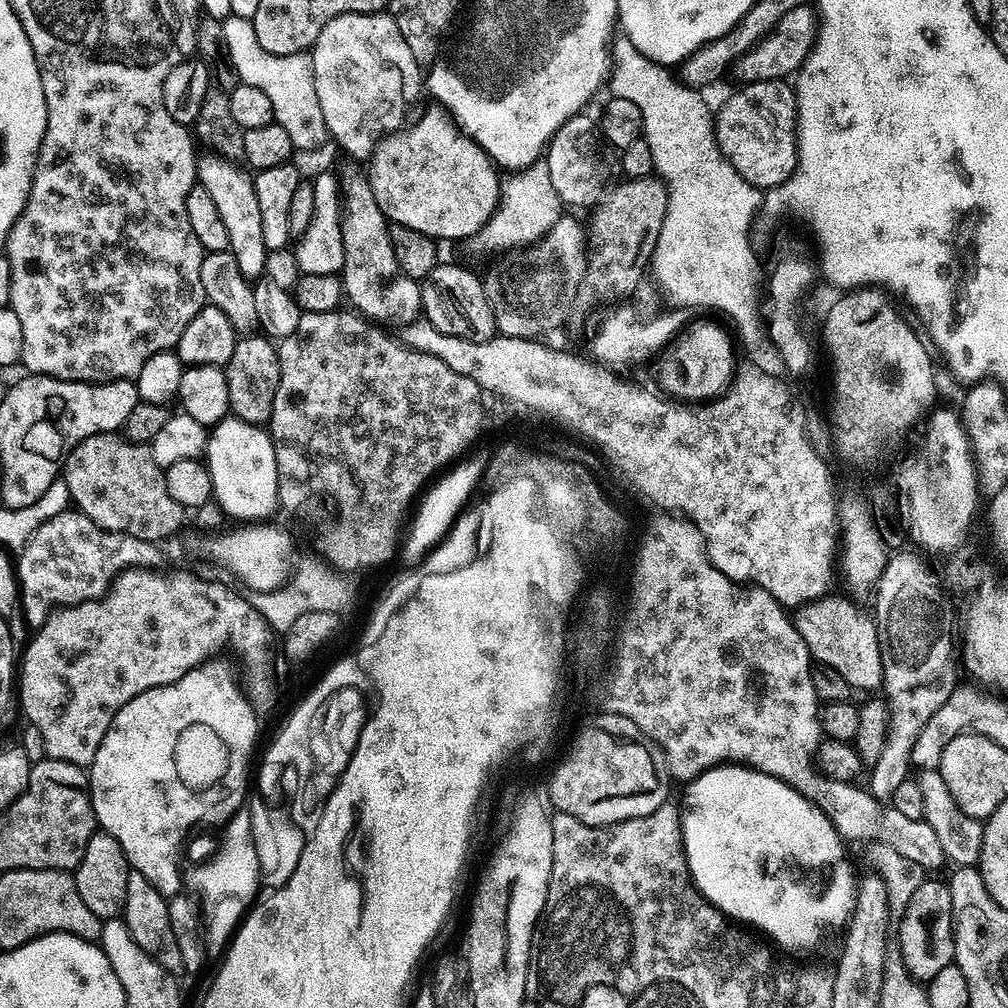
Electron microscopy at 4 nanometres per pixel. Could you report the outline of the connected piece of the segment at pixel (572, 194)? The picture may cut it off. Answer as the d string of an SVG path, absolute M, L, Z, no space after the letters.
M588 114L568 119L548 144L544 155L548 164L548 175L552 187L565 207L593 209L609 191L610 166L602 158L599 144L602 144L599 125L593 117L588 117Z

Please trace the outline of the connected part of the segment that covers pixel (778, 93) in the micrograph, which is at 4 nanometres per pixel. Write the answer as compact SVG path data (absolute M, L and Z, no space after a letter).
M768 79L744 84L730 98L730 130L716 134L715 145L741 178L761 190L777 188L797 166L797 100L789 81Z

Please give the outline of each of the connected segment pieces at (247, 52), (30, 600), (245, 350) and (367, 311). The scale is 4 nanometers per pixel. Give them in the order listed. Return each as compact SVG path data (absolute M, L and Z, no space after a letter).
M234 15L222 21L222 44L228 47L232 68L240 75L239 83L258 86L258 90L266 94L272 107L272 119L289 134L293 149L312 152L329 143L322 106L318 106L318 93L314 91L314 66L308 52L274 56L258 46L252 22Z
M78 510L42 522L28 539L27 546L18 552L20 604L29 629L41 628L54 610L101 599L116 577L129 569L159 569L164 556L156 548L159 547L151 540L108 532Z
M244 334L237 339L230 362L223 365L226 391L230 394L229 413L235 419L251 424L267 425L274 410L274 394L278 394L280 353L277 345L263 334Z
M363 171L348 172L342 176L340 225L344 251L342 279L347 303L352 303L349 305L373 325L411 325L421 315L420 285L400 271L394 258L394 248L390 246L390 222L382 214Z

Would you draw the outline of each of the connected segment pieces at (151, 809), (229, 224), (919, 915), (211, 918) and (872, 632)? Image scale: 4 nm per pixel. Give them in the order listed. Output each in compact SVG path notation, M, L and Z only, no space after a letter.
M209 658L196 668L191 668L186 674L182 674L182 678L178 678L178 682L151 688L142 694L138 694L138 698L130 698L130 702L126 702L126 706L122 706L122 710L118 710L114 714L114 718L110 722L110 730L106 734L106 738L102 738L102 746L98 746L98 754L94 754L94 762L90 765L90 771L88 772L88 787L97 825L103 831L109 832L114 838L114 842L118 842L118 846L122 846L122 854L128 860L129 869L142 874L142 878L146 878L146 882L150 882L150 886L154 886L154 890L158 890L165 898L181 895L182 892L182 885L176 881L176 868L178 866L176 860L182 854L180 832L184 832L184 828L188 828L188 824L192 824L192 820L196 820L196 816L200 816L200 812L204 812L204 803L201 797L188 796L184 800L184 787L196 788L203 782L204 776L200 773L200 768L207 766L212 752L216 752L217 760L216 765L212 768L211 783L217 785L224 782L234 782L234 778L238 778L238 770L245 763L244 756L251 754L252 743L256 740L257 713L249 703L249 697L246 695L245 689L241 685L240 688L236 685L236 676L232 673L231 666L224 660L216 659Z
M208 156L201 159L196 166L196 178L198 183L206 186L210 198L222 217L222 223L226 226L226 238L228 239L228 251L234 254L234 262L238 264L238 270L244 275L245 280L255 282L264 276L264 267L269 251L266 246L266 238L262 238L262 214L258 211L258 194L256 193L256 181L251 175L240 169L240 166L229 164L216 156Z
M925 878L914 890L906 914L898 918L900 924L900 958L913 980L927 982L938 974L938 970L953 964L956 958L954 950L954 930L952 929L952 903L947 883L940 878Z
M245 806L235 812L234 818L224 828L217 849L210 859L193 865L191 879L187 885L200 906L204 949L207 955L218 956L225 951L240 920L255 901L256 890L260 888L259 881L260 863L254 848L250 812Z
M829 594L821 600L812 600L795 609L796 629L798 634L802 634L817 665L838 670L838 674L846 678L853 690L860 691L861 688L868 692L864 694L875 693L872 691L875 688L877 691L884 683L877 623L871 611L863 612L854 601L836 595Z

